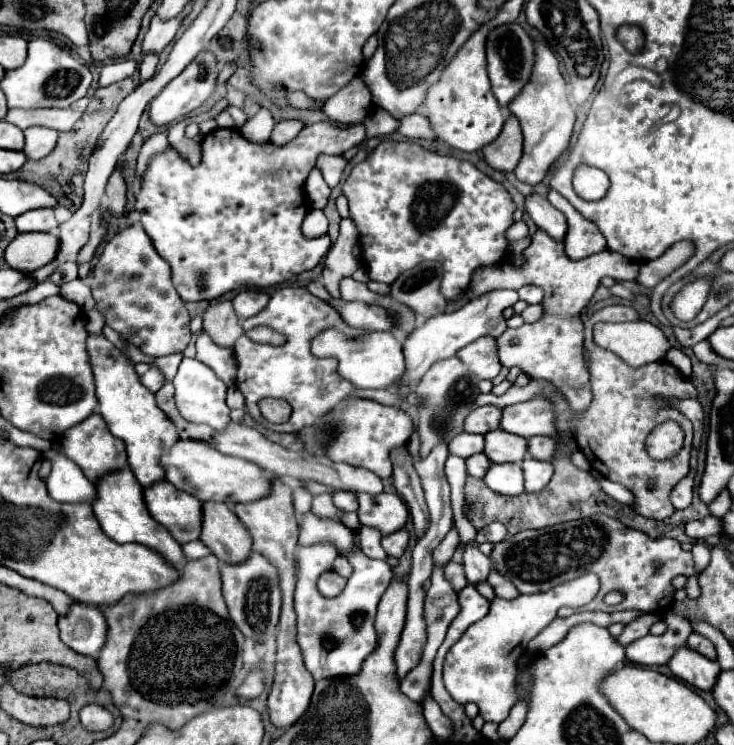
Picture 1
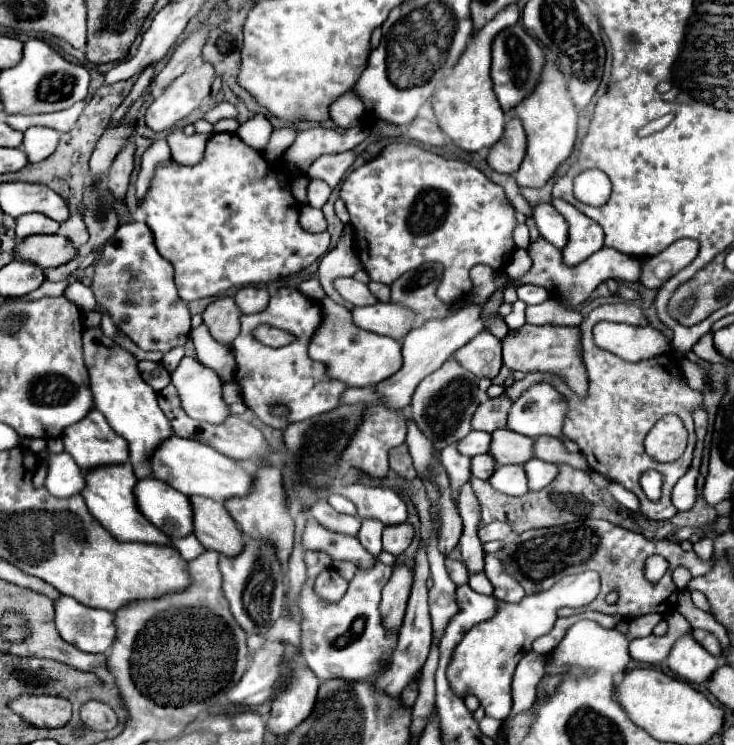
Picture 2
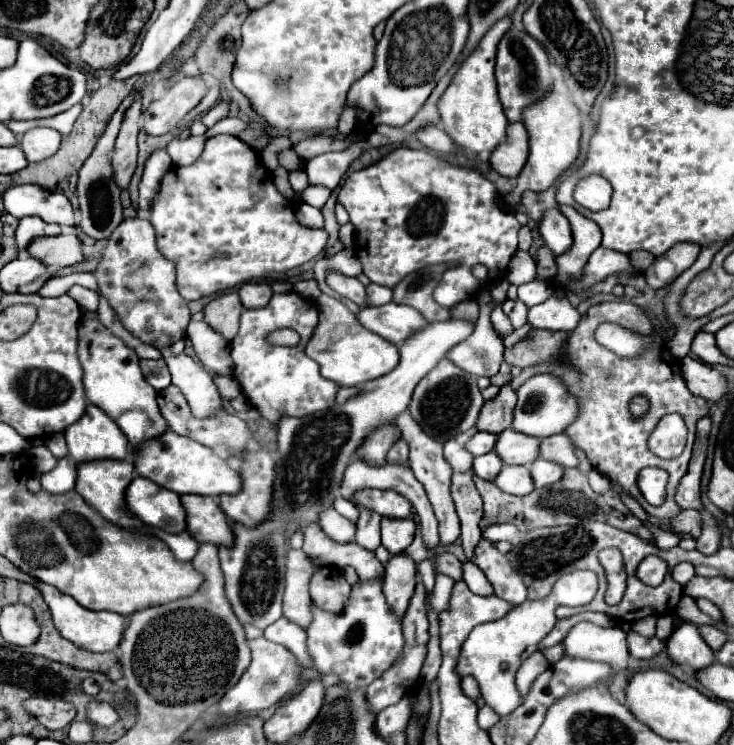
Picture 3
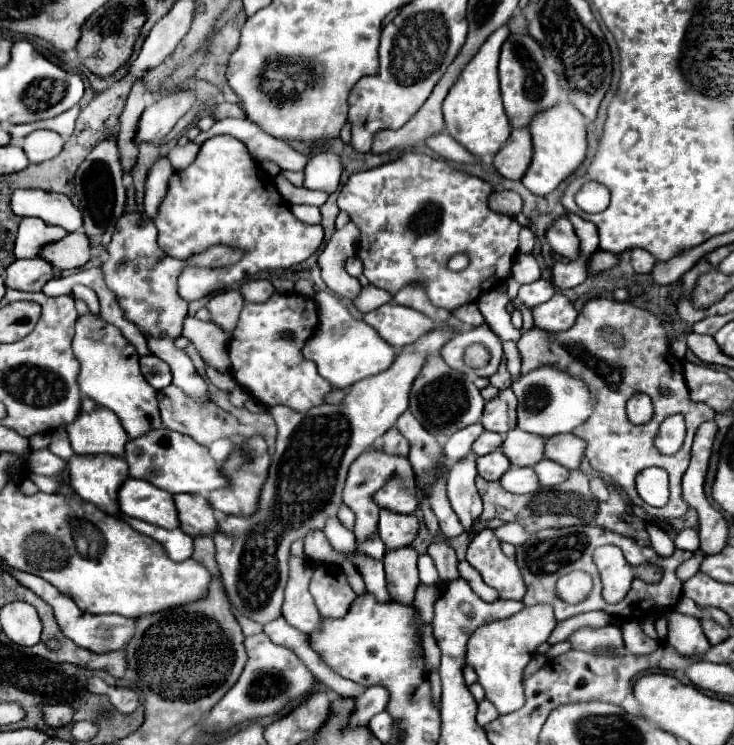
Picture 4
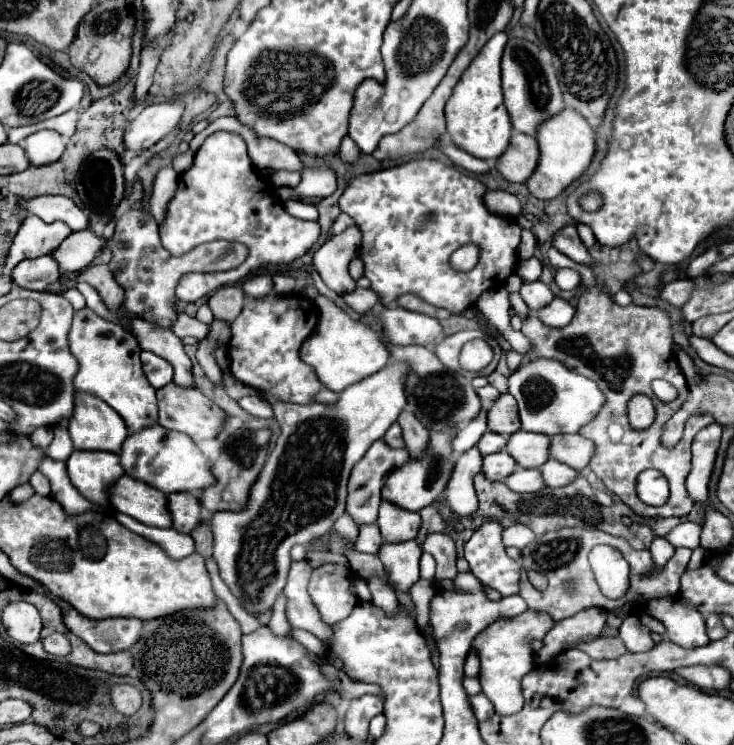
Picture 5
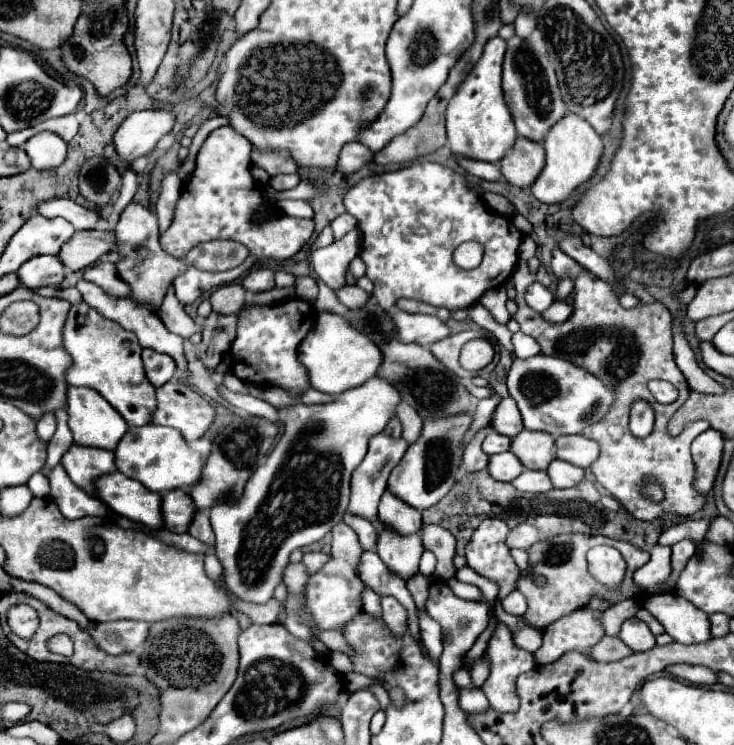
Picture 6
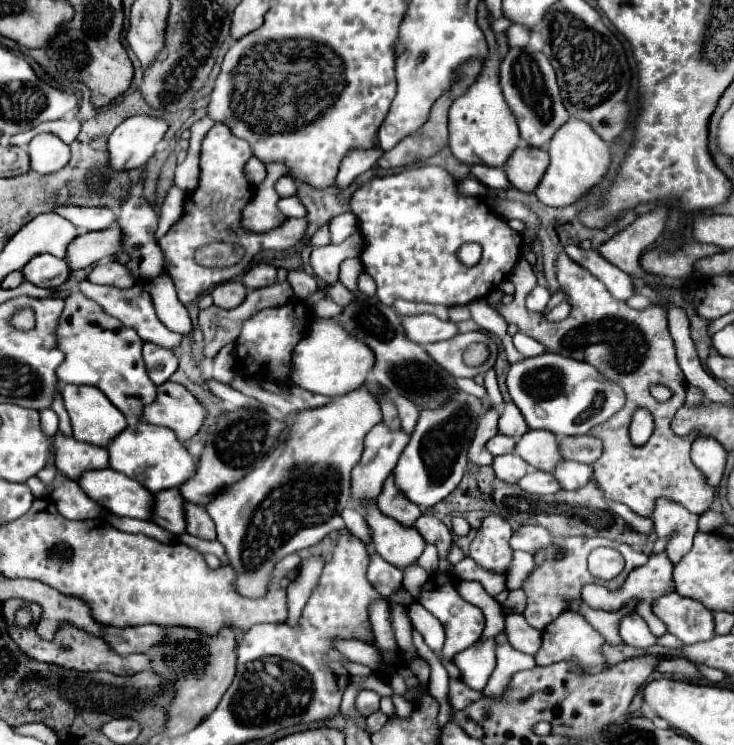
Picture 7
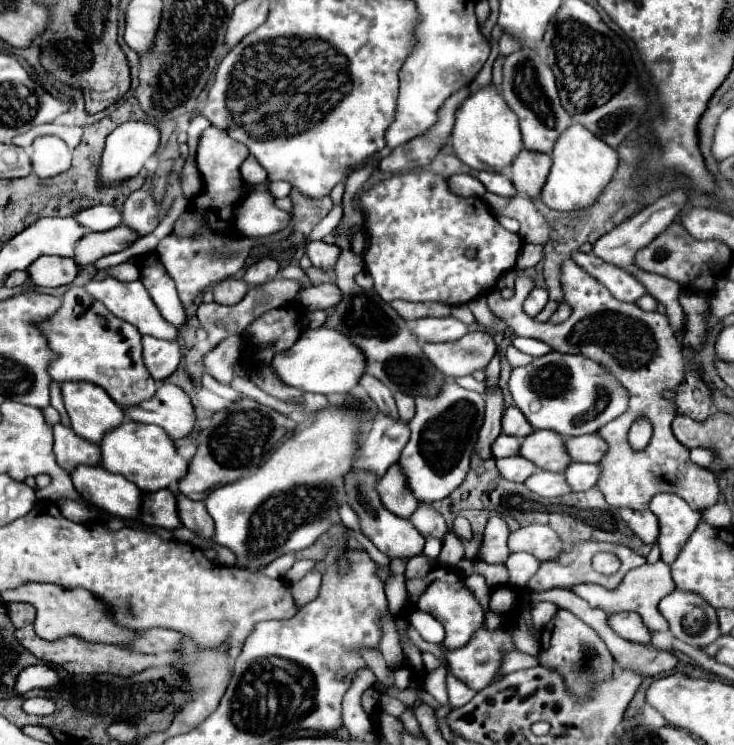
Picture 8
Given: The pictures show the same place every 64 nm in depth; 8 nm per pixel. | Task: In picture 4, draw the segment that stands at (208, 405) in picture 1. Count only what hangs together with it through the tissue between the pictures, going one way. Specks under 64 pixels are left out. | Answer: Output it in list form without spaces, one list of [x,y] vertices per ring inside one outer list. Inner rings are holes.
[[[148,338],[148,346],[152,348],[152,354],[156,354],[170,366],[174,386],[182,388],[184,394],[188,394],[194,400],[210,400],[206,380],[196,372],[188,354],[174,346],[172,338]]]

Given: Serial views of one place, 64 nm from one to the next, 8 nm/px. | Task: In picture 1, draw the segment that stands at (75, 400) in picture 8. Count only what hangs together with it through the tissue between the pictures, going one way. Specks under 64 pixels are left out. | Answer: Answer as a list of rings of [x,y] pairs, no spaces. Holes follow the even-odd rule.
[[[94,414],[94,416],[86,418],[84,422],[68,428],[68,432],[64,432],[60,444],[62,444],[62,452],[72,462],[76,462],[82,468],[84,476],[92,484],[98,484],[104,476],[112,474],[112,472],[118,472],[118,470],[122,470],[122,468],[128,466],[124,442],[120,438],[116,438],[116,436],[110,434],[110,430],[108,430],[108,426],[106,426],[106,422],[104,422],[104,418],[100,414]]]

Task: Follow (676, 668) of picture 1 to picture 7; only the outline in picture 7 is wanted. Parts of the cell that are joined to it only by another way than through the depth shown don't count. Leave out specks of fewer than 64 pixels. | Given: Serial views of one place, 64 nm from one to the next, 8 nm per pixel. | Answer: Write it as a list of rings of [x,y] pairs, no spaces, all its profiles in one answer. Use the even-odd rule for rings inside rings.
[[[676,592],[664,594],[652,602],[654,614],[666,624],[668,632],[684,644],[696,644],[714,636],[712,612],[700,602],[688,600]]]

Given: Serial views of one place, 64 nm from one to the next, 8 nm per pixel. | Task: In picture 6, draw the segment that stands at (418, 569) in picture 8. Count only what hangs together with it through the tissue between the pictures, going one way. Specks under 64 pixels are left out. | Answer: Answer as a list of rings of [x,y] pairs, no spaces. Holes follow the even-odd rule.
[[[418,572],[418,574],[412,576],[410,580],[406,581],[406,587],[410,590],[416,606],[420,610],[426,608],[426,600],[428,600],[428,592],[430,592],[430,577],[424,576]]]

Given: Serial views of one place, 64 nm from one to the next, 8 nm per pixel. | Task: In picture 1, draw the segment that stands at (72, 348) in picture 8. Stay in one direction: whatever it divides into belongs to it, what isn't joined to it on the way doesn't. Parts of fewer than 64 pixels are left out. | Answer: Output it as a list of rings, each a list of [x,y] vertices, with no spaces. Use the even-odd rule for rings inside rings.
[[[90,334],[88,336],[88,354],[90,354],[92,370],[94,370],[94,380],[96,380],[98,410],[102,414],[102,418],[106,420],[110,432],[124,440],[128,464],[130,464],[130,470],[134,472],[136,480],[144,488],[148,488],[160,480],[166,480],[166,472],[160,466],[160,460],[180,440],[176,426],[156,406],[154,394],[148,392],[140,384],[140,380],[134,372],[134,364],[128,364],[128,358],[114,344],[110,344],[104,336]]]

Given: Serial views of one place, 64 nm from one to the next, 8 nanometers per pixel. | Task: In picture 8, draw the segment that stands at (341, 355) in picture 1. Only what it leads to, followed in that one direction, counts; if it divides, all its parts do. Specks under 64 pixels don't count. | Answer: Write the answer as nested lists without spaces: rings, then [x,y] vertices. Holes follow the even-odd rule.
[[[326,324],[314,330],[304,330],[298,342],[282,354],[272,358],[272,366],[278,378],[302,392],[316,392],[316,394],[348,394],[364,376],[366,372],[366,356],[364,352],[352,344],[344,334],[328,328]]]

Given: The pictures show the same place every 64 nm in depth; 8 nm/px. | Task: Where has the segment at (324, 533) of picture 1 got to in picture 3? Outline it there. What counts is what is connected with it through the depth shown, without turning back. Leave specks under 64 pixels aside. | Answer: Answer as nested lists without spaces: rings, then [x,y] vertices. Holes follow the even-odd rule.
[[[310,522],[308,528],[304,528],[302,550],[310,558],[318,558],[324,564],[332,564],[338,568],[352,566],[352,568],[356,568],[356,572],[362,580],[380,578],[384,574],[384,566],[378,562],[374,552],[358,546],[356,542],[340,544],[340,542],[332,540],[330,536],[324,534],[324,530],[316,522]]]

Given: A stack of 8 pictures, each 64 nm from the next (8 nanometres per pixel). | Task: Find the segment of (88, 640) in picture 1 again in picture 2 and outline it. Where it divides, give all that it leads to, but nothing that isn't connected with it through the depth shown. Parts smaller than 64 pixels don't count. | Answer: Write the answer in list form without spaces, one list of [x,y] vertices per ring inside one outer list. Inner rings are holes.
[[[60,596],[54,610],[60,636],[78,650],[102,654],[112,646],[116,632],[112,612],[88,608],[68,596]]]

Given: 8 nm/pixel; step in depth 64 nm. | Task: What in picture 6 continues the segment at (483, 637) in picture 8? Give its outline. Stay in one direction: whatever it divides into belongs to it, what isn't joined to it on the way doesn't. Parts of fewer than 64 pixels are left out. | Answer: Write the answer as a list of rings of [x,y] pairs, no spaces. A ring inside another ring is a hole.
[[[480,658],[478,662],[474,662],[474,666],[472,666],[470,674],[472,674],[474,686],[476,686],[476,688],[480,688],[480,686],[482,686],[482,682],[488,678],[488,664],[486,664],[486,660],[484,660],[484,658]]]

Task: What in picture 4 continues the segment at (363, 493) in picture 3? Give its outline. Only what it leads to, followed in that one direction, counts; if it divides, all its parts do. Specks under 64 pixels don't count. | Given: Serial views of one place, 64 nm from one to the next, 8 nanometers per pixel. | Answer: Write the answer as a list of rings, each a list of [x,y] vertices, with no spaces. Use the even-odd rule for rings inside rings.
[[[390,480],[384,488],[380,488],[374,494],[374,502],[390,512],[396,514],[412,514],[418,504],[416,504],[416,496],[412,496],[412,492],[404,492],[404,488],[400,488],[400,480]]]

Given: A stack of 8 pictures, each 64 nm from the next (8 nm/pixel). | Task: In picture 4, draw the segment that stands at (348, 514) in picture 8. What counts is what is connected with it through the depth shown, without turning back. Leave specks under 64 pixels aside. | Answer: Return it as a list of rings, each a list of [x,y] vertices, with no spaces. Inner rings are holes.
[[[374,538],[374,540],[368,540],[368,542],[364,542],[364,544],[358,544],[358,550],[366,552],[368,556],[372,554],[372,556],[378,558],[378,560],[382,560],[384,554],[386,554],[386,548],[384,548],[384,544],[382,544],[380,538]]]

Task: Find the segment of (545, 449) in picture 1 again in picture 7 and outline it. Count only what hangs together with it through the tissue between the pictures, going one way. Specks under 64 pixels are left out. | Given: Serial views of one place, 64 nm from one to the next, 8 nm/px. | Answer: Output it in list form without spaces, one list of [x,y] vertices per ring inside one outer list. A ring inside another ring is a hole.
[[[564,436],[558,442],[564,460],[574,460],[580,464],[594,464],[602,454],[600,440],[592,436]]]

